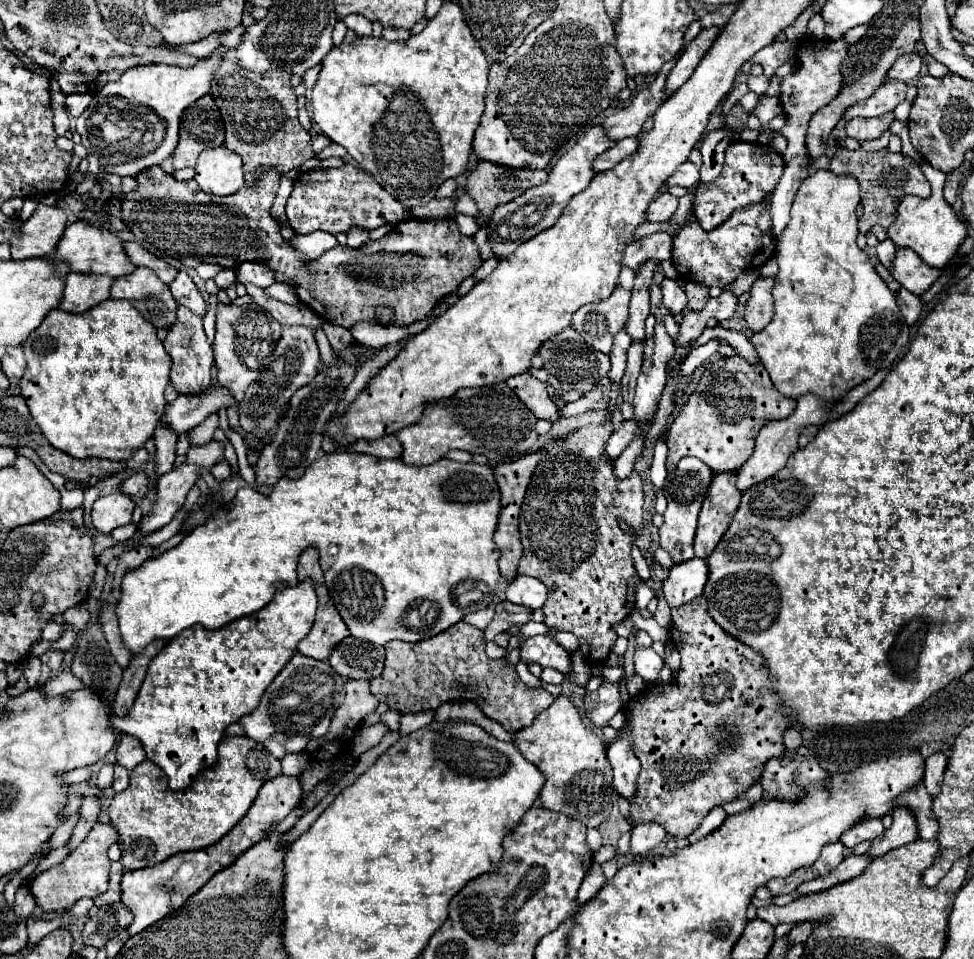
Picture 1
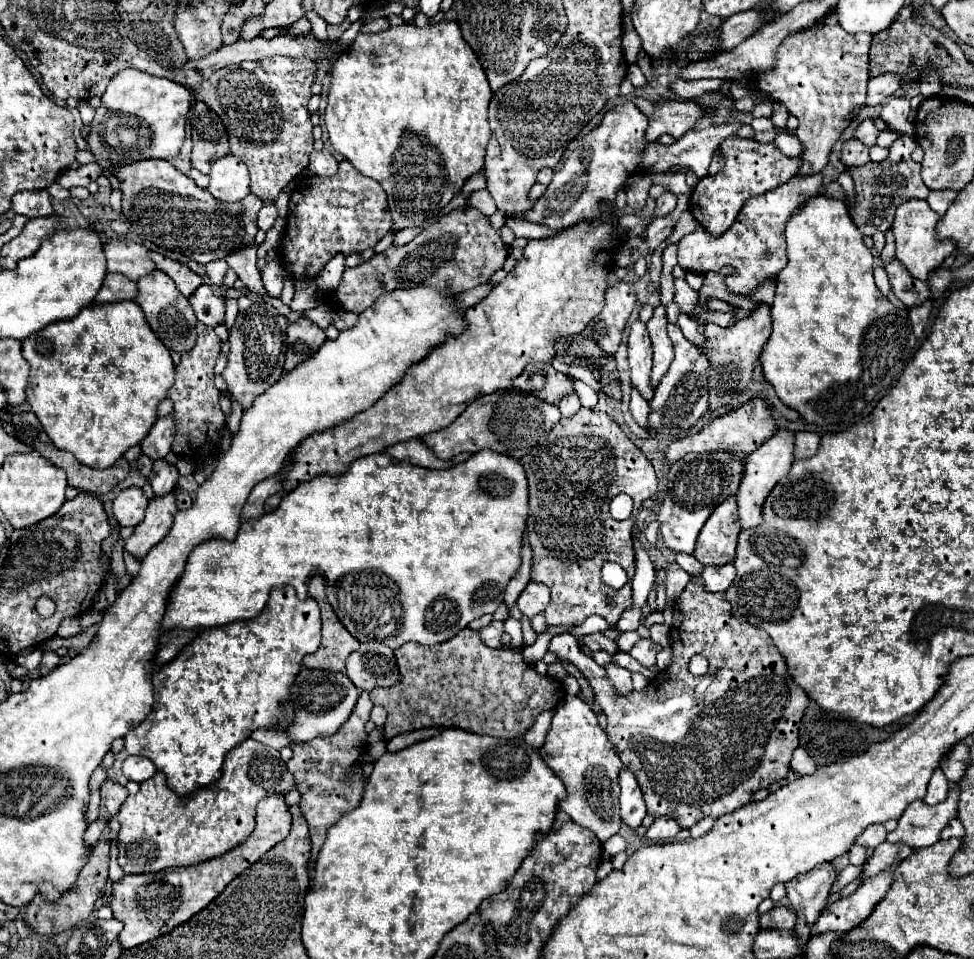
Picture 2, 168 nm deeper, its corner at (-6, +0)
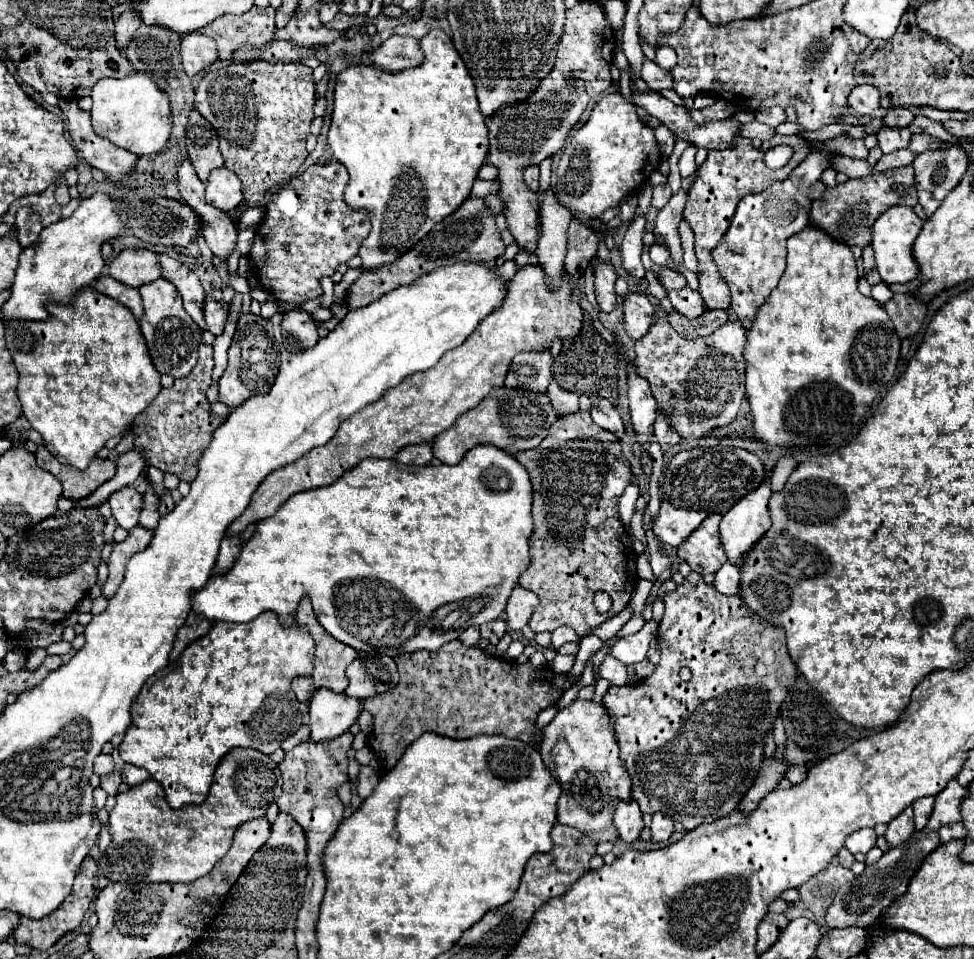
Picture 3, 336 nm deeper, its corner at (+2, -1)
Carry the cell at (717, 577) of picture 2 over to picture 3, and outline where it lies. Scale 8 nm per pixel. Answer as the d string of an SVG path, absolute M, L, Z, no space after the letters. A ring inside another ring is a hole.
M723 564L721 570L715 574L715 582L713 582L715 590L721 594L737 594L739 592L739 568L735 564Z

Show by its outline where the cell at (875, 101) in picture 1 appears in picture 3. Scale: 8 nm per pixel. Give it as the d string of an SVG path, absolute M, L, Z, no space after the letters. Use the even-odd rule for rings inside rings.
M881 126L879 132L877 132L877 140L879 140L879 146L881 146L883 154L889 154L893 150L907 148L907 144L911 140L911 132L909 132L909 128Z

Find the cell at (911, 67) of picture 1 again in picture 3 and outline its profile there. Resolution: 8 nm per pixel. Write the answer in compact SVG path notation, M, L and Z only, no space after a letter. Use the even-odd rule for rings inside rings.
M855 86L849 96L849 106L857 114L871 114L879 108L879 90L871 86Z

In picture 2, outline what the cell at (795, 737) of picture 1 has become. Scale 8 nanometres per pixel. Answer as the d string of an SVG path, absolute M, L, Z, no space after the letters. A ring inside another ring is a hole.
M797 747L797 749L793 751L791 769L793 769L797 775L809 775L809 773L813 773L817 767L815 767L813 759L811 759L811 757L801 749L801 747Z

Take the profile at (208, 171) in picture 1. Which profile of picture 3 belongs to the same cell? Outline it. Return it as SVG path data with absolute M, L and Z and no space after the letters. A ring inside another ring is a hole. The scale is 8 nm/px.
M217 168L211 172L207 180L207 192L205 198L209 204L217 206L223 212L231 212L243 202L241 194L241 180L235 176L235 172L223 168Z

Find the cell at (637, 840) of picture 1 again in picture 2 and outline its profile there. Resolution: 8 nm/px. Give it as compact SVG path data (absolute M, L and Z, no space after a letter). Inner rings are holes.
M663 815L663 817L657 817L653 821L653 825L647 829L645 837L649 841L667 841L667 839L673 839L679 831L681 831L679 823L675 819L671 819L671 817Z

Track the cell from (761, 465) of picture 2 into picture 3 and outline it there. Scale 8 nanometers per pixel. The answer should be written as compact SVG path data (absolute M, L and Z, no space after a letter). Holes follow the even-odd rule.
M767 472L767 480L749 492L743 500L735 502L733 508L723 514L721 520L721 544L727 552L731 564L739 566L743 554L767 532L771 526L767 500L771 496L771 472Z

